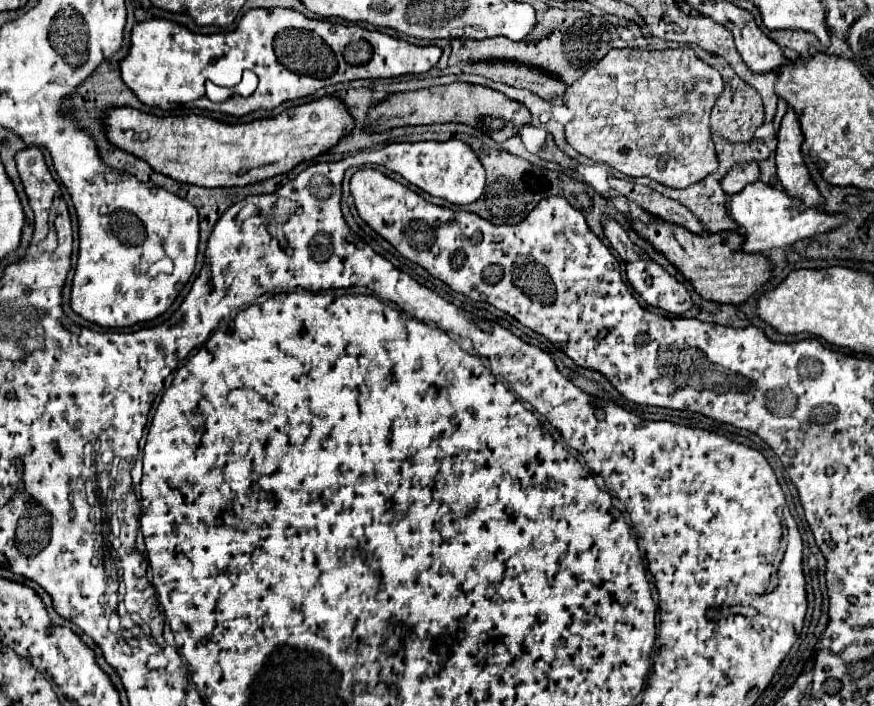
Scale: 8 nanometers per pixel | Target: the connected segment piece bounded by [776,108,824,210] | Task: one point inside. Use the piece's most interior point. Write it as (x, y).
(795, 177)

